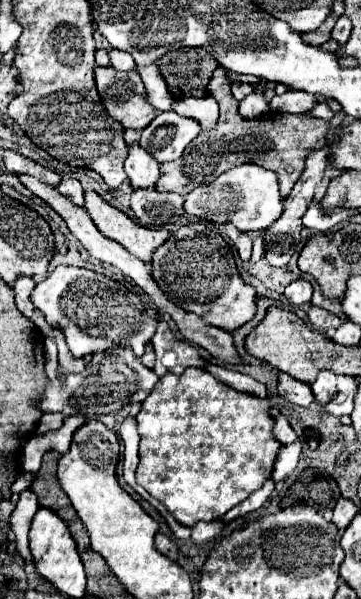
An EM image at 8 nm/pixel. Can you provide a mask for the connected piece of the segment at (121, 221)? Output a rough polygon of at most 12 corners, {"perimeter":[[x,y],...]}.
{"perimeter":[[94,191],[84,207],[104,237],[144,263],[170,231],[140,227]]}

